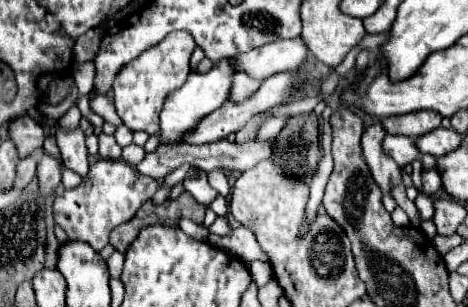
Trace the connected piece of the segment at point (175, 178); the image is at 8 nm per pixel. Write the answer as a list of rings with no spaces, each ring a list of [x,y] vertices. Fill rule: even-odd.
[[[189,164],[182,165],[175,171],[166,175],[163,181],[164,187],[173,187],[175,184],[184,181],[191,166]]]

